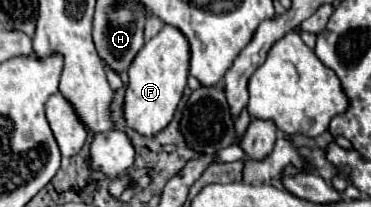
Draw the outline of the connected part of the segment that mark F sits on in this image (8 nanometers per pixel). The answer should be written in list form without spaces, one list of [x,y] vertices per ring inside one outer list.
[[[163,25],[163,29],[145,43],[129,67],[129,87],[125,95],[125,119],[129,127],[145,137],[153,137],[167,127],[181,101],[187,77],[189,41],[185,41],[185,35],[177,27]]]

